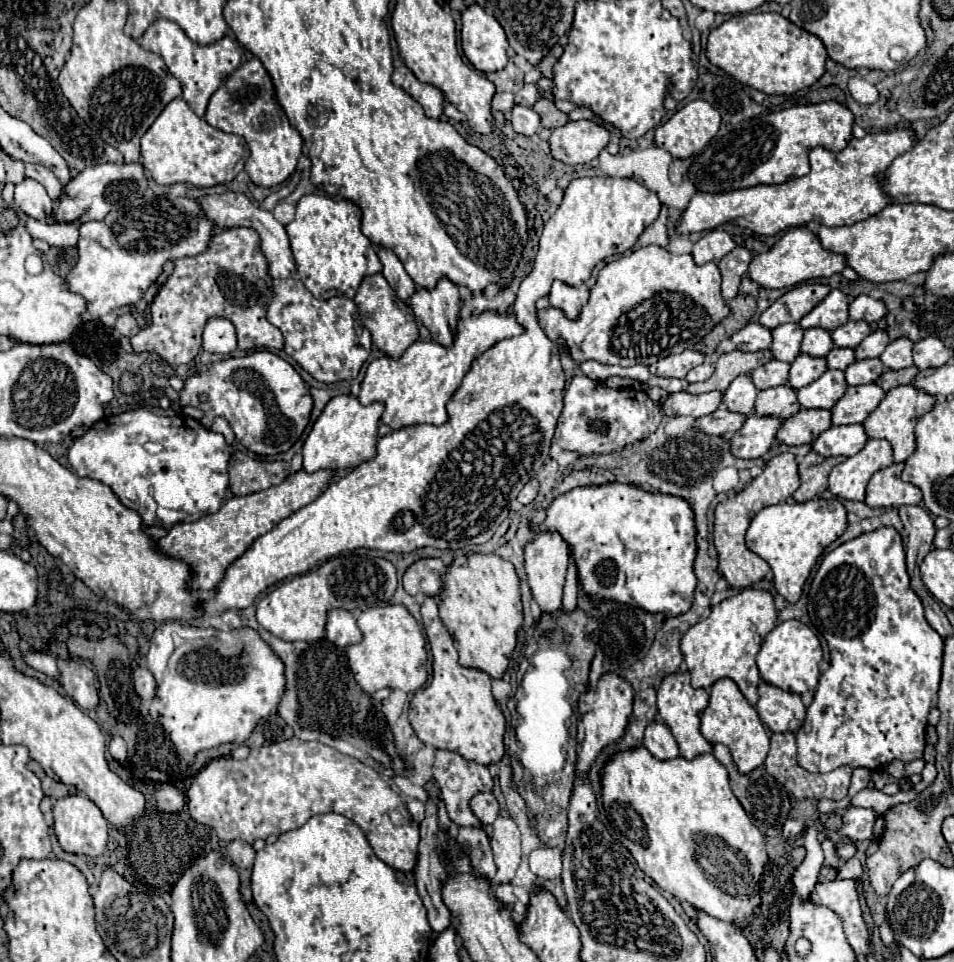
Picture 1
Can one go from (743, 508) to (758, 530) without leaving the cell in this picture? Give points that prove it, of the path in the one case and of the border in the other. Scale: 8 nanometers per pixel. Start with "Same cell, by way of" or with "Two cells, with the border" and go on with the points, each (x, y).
Two cells, with the border (763, 558), (747, 547), (746, 534), (755, 515), (760, 513), (765, 507), (775, 505)

